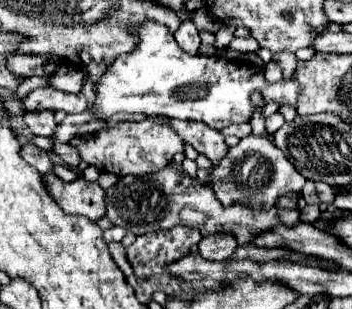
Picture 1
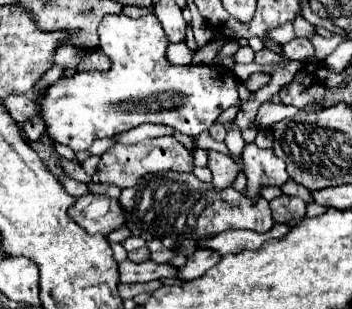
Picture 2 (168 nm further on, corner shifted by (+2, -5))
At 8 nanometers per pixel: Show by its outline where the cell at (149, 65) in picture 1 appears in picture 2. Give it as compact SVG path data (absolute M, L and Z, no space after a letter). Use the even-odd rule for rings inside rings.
M109 14L99 24L100 49L113 60L109 72L75 72L73 76L61 76L57 82L49 84L41 96L35 98L39 116L45 122L45 134L51 142L65 144L73 152L87 150L95 138L109 138L145 122L171 126L187 136L199 136L205 132L217 116L229 106L237 104L237 80L233 72L223 66L175 66L165 58L165 48L169 40L165 38L157 18L153 14L141 18L129 18L123 14Z

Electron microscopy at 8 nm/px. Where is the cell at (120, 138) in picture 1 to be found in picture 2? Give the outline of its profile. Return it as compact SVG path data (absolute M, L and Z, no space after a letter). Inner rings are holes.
M161 136L161 138L143 140L135 146L125 146L117 142L113 148L109 148L101 156L97 174L103 184L115 184L119 188L129 188L129 186L135 186L135 182L149 172L167 172L167 170L193 172L193 168L195 168L193 152L187 150L181 142L177 142L173 136Z

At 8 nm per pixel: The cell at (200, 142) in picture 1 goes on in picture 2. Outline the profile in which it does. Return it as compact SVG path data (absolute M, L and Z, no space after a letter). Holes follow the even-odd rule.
M209 152L209 168L213 172L213 186L217 190L231 188L237 174L241 172L241 166L235 160L231 160L227 154L219 154L219 152Z

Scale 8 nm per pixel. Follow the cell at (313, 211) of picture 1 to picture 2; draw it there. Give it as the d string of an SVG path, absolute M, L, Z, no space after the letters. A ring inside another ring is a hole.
M281 194L269 202L269 208L273 212L273 220L279 224L295 226L297 222L301 222L305 218L305 202L297 196Z

